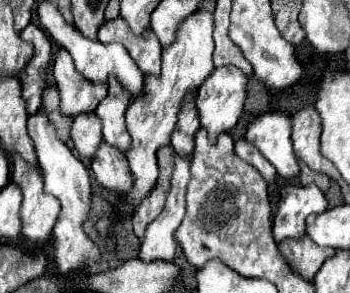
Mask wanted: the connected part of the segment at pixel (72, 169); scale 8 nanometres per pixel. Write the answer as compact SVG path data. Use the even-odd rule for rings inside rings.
M40 107L32 117L28 117L28 129L30 129L30 137L34 141L36 147L36 155L38 155L38 165L44 173L44 185L46 191L50 191L50 195L54 195L60 205L60 217L54 229L54 263L60 275L68 275L84 265L88 265L92 259L98 261L100 259L100 249L86 237L82 223L88 217L90 211L90 195L92 195L92 179L88 175L88 169L84 167L84 163L74 155L74 151L58 139L54 125L50 121L50 117L46 115L44 107Z

